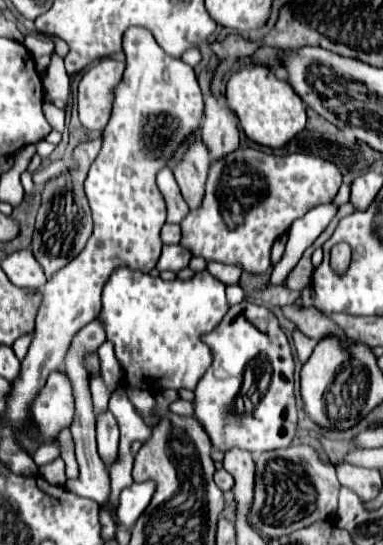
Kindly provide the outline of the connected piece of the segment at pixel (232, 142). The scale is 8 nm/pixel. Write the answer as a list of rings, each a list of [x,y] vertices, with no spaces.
[[[209,93],[205,97],[205,117],[201,125],[203,143],[209,149],[209,159],[221,159],[221,155],[227,155],[235,151],[241,145],[239,137],[239,119],[231,111],[225,93],[213,95]]]

